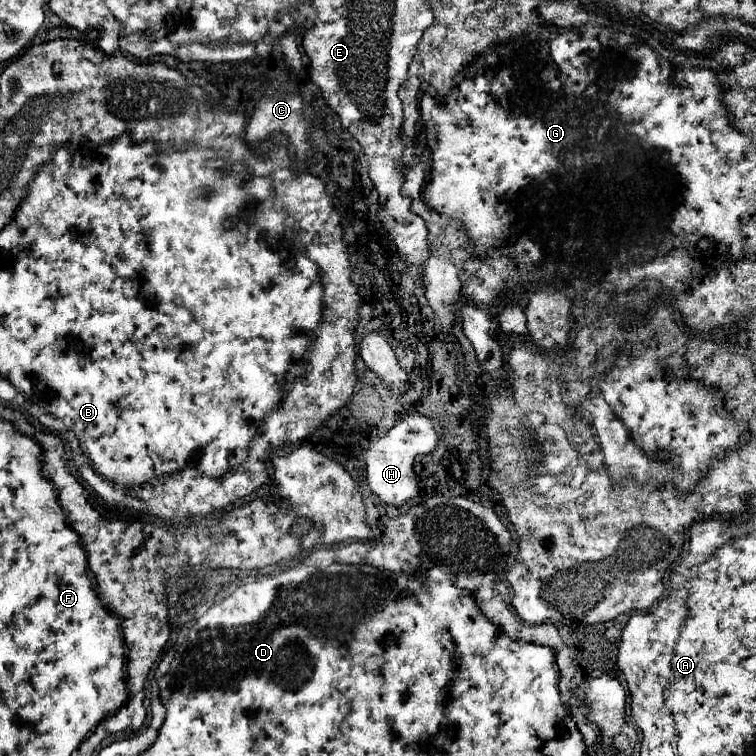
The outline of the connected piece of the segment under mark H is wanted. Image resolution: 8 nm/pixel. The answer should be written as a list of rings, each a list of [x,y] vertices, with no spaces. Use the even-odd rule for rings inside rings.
[[[410,415],[394,425],[384,437],[378,437],[366,449],[366,481],[370,489],[388,505],[402,505],[418,495],[412,461],[420,453],[432,453],[438,445],[438,435],[442,435],[442,425],[436,419],[428,419],[424,415]],[[434,421],[434,427],[432,427]],[[436,429],[436,431],[434,431]],[[438,433],[438,435],[436,435]]]

